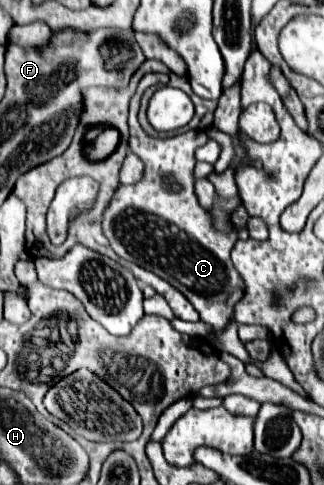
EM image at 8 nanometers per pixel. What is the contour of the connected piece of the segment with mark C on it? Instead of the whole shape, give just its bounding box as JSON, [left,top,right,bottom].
[102,72,244,332]

